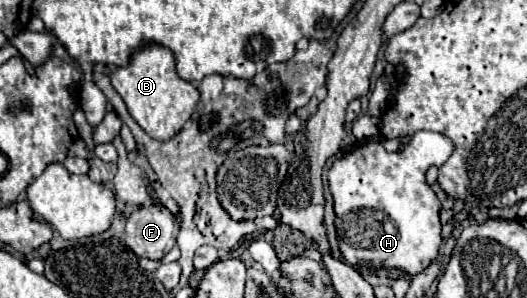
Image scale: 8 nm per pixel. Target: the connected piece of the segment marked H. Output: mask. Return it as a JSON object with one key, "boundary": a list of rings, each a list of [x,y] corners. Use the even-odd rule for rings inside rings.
{"boundary":[[[417,131],[403,153],[387,153],[381,143],[371,141],[335,159],[329,171],[329,189],[335,199],[339,249],[347,263],[353,267],[369,263],[373,269],[401,269],[415,275],[439,257],[441,203],[425,183],[425,171],[431,165],[443,165],[453,149],[449,137]]]}

